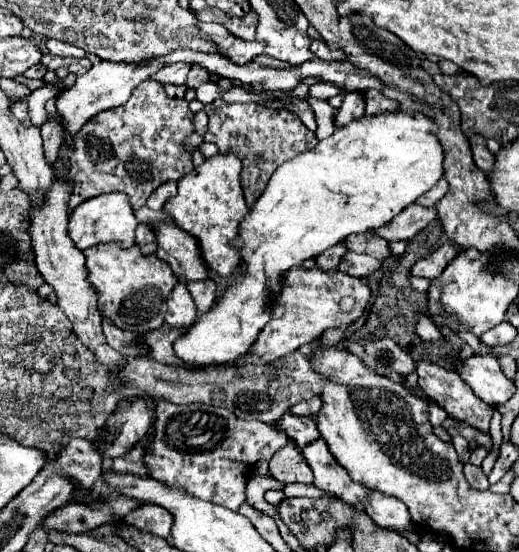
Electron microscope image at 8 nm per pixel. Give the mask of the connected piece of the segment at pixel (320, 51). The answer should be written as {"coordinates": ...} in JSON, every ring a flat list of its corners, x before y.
{"coordinates":[[314,40,310,44,310,50,312,50,314,58,324,60,324,62,342,62,344,60,344,52,332,52,322,40]]}

